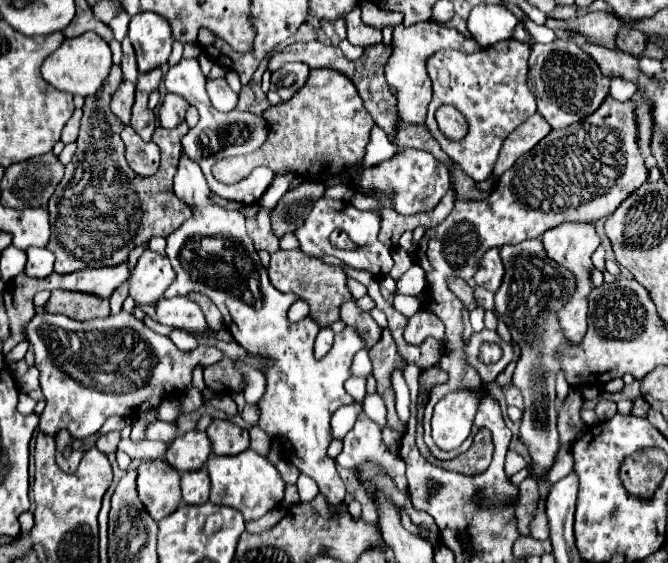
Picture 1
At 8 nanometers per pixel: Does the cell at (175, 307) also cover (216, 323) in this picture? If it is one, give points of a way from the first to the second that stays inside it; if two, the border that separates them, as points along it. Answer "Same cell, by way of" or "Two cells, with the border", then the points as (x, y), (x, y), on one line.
Two cells, with the border (190, 300), (201, 306), (212, 332)

